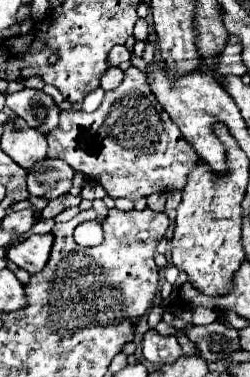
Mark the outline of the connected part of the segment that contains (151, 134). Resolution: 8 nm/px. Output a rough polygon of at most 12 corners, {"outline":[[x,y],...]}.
{"outline":[[146,75],[62,111],[48,157],[136,201],[198,163]]}

